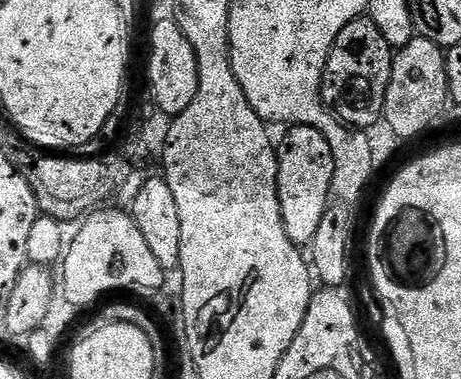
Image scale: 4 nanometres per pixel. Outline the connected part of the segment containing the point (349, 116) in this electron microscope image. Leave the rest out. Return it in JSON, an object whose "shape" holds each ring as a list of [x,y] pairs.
{"shape":[[[368,16],[351,20],[335,40],[331,56],[321,81],[321,98],[325,105],[353,128],[369,128],[382,121],[385,112],[387,84],[391,80],[391,68],[395,50],[383,40],[383,32],[375,28]]]}

